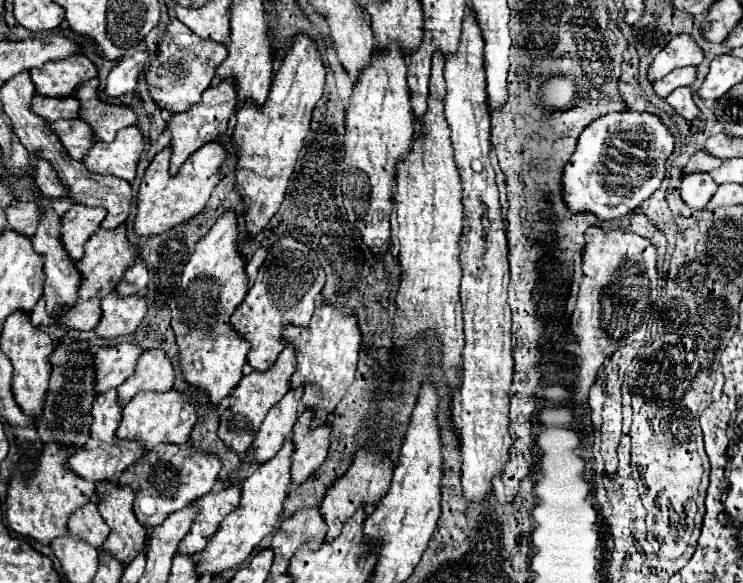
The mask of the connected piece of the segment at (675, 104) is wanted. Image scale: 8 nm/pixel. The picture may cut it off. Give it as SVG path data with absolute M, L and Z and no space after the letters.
M689 86L677 88L675 92L671 92L671 96L667 96L667 104L673 108L673 114L685 118L685 120L693 120L699 116L699 108L693 100L693 92Z

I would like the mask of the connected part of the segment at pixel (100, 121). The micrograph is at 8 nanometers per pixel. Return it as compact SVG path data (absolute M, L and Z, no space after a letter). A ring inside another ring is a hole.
M93 78L75 90L73 96L79 100L79 116L77 118L91 126L97 140L111 142L111 140L115 140L115 134L121 128L133 126L137 122L137 116L127 106L113 106L113 104L99 100L97 86L99 86L99 80Z

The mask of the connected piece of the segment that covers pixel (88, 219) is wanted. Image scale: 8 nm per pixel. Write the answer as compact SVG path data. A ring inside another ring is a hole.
M73 204L61 216L59 240L63 240L63 248L67 248L71 260L79 260L83 256L83 244L99 228L105 214L107 214L107 210L103 210L103 208Z

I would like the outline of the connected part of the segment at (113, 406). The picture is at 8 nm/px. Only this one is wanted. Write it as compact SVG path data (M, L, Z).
M107 390L103 396L99 396L91 408L91 438L111 444L115 440L115 430L121 420L121 406L117 402L117 392Z

